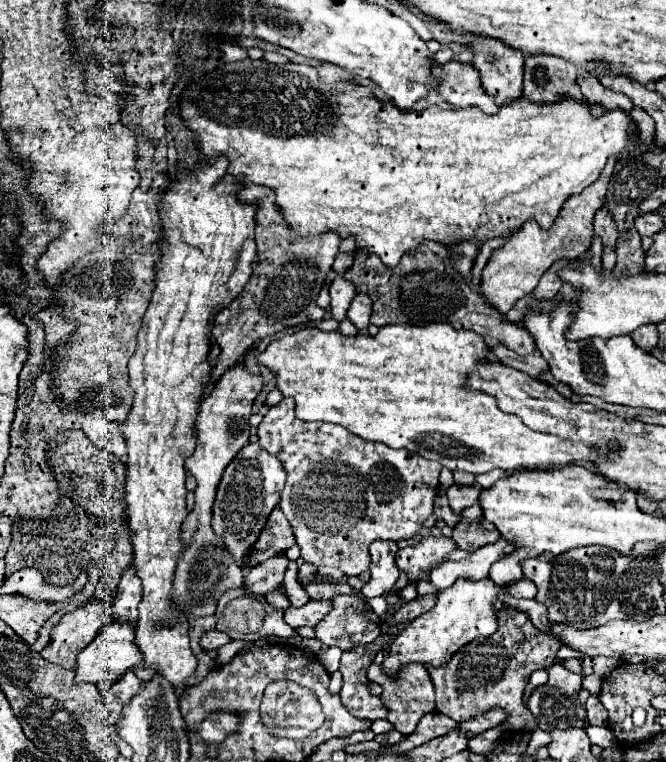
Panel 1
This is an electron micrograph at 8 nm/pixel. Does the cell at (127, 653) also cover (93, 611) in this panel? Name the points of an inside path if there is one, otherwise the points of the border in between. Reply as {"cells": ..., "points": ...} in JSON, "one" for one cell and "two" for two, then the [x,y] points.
{"cells":"two","points":[[74,669],[78,654],[81,654],[88,647],[88,644],[94,640],[107,623],[113,621]]}

